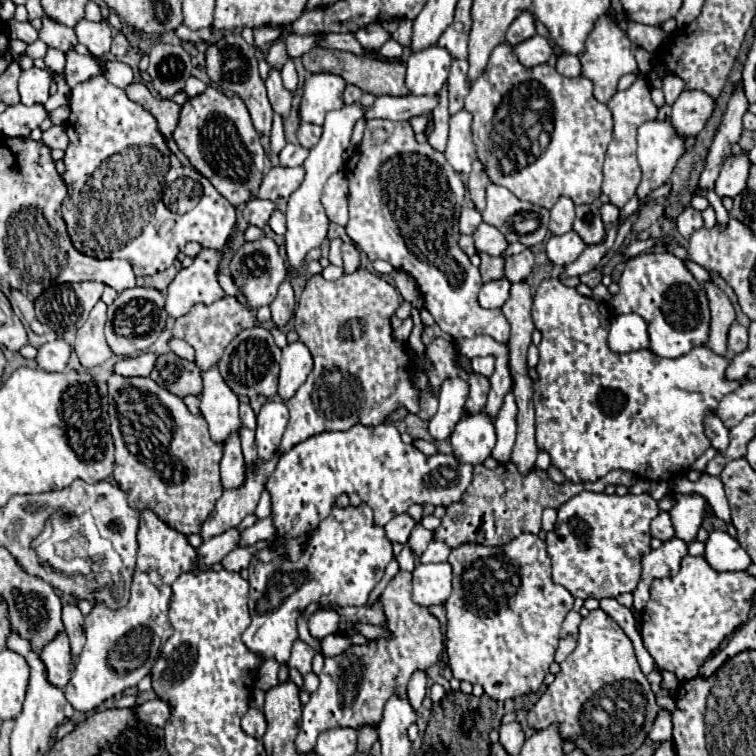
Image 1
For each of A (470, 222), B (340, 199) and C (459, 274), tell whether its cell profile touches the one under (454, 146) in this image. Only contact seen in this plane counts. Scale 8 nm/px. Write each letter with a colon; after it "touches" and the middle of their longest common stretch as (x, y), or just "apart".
A: apart
B: apart
C: touches (450, 164)

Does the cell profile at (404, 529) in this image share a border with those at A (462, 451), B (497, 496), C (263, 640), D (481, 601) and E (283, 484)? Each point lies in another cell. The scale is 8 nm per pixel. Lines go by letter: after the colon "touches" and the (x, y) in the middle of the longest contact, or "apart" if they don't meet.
A: apart
B: apart
C: touches (386, 536)
D: apart
E: touches (394, 517)

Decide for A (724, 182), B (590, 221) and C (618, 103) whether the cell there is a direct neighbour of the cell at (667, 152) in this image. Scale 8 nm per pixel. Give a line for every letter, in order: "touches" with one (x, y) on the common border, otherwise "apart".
A: apart
B: apart
C: touches (636, 154)

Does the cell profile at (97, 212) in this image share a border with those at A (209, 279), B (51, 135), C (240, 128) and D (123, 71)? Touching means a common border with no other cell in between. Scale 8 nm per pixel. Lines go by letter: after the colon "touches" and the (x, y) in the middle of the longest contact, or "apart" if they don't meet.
A: touches (211, 248)
B: touches (67, 137)
C: touches (215, 187)
D: touches (112, 83)

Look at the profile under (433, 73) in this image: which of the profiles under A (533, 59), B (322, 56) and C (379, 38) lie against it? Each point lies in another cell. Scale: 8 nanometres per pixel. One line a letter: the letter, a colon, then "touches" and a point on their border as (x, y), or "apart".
A: apart
B: touches (404, 79)
C: apart

